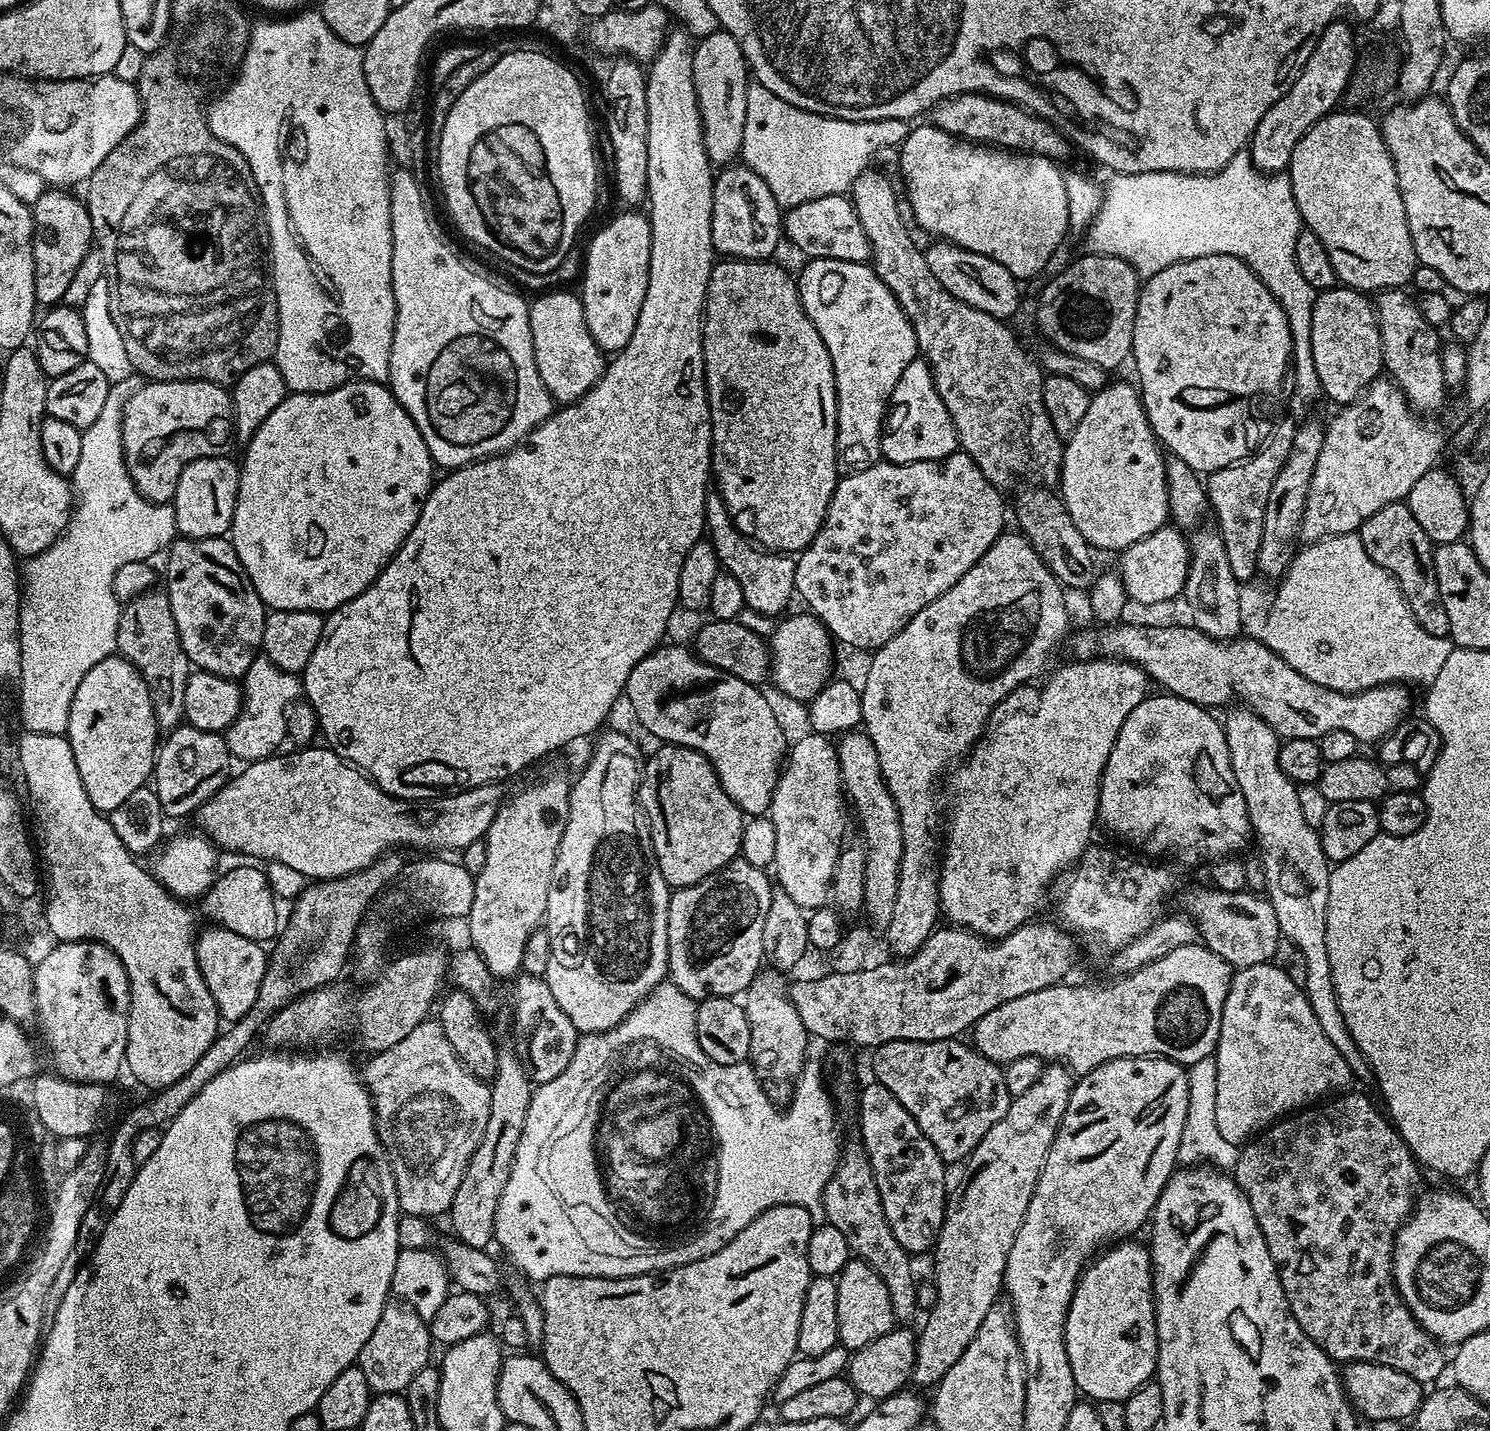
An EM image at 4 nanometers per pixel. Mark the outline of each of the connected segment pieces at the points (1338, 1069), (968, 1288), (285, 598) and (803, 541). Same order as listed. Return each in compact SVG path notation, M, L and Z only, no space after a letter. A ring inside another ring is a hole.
M1272 962L1233 971L1226 1006L1222 1006L1222 1026L1215 1050L1218 1066L1218 1099L1214 1115L1218 1131L1226 1142L1237 1146L1253 1139L1265 1128L1333 1094L1340 1094L1354 1080L1346 1058L1338 1054L1334 1042L1326 1038L1303 988L1294 985L1287 973Z
M1049 1063L1044 1069L1042 1078L1026 1090L1026 1094L1012 1097L1012 1105L986 1130L986 1134L978 1142L978 1146L963 1165L964 1177L949 1191L948 1202L944 1205L944 1221L942 1230L936 1239L934 1257L936 1256L936 1289L938 1298L936 1305L927 1309L924 1329L919 1329L916 1337L916 1357L911 1383L921 1384L931 1389L962 1358L962 1350L970 1346L974 1334L978 1334L978 1326L982 1326L982 1318L990 1314L992 1307L1002 1296L1006 1258L1010 1254L1010 1246L1014 1246L1014 1238L1018 1238L1018 1230L1022 1226L1022 1218L1026 1218L1026 1206L1030 1206L1030 1198L1034 1198L1034 1186L1038 1186L1038 1178L1042 1174L1042 1166L1046 1162L1046 1154L1050 1154L1050 1146L1058 1134L1058 1126L1062 1122L1062 1114L1066 1114L1066 1106L1070 1102L1073 1073L1063 1064Z
M348 380L340 388L329 392L294 392L266 417L266 422L258 426L258 430L246 441L238 502L232 519L230 539L238 554L238 562L246 570L254 590L258 590L258 598L262 598L265 609L278 610L310 610L327 614L346 602L358 598L376 581L378 574L392 561L394 554L406 542L410 530L414 530L414 522L418 522L418 514L422 514L422 506L426 502L434 483L434 465L432 455L418 430L414 426L414 418L406 414L398 398L392 393L387 383L379 380Z
M724 258L712 266L708 293L704 299L704 381L712 423L712 476L715 491L719 492L730 518L743 536L769 552L799 554L806 546L810 546L814 534L818 534L836 489L836 383L826 342L822 342L822 334L814 330L814 322L810 322L802 306L797 281L793 277L791 280L778 265L772 263L776 262L771 259Z

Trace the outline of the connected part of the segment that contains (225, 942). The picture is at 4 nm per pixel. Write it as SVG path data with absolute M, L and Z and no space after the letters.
M209 923L207 927L201 927L196 934L198 970L214 998L221 1021L233 1022L249 1013L250 1006L257 1001L259 986L266 977L269 953L261 941L246 938L221 924Z

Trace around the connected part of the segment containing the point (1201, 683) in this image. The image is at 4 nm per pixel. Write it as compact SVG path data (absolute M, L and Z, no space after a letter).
M1117 623L1115 626L1105 627L1097 634L1095 627L1073 635L1072 652L1076 660L1095 660L1098 653L1101 657L1113 660L1129 660L1136 664L1148 675L1149 681L1161 684L1165 693L1186 698L1195 704L1203 704L1209 710L1216 710L1219 704L1231 705L1232 699L1237 696L1243 707L1251 708L1269 724L1277 736L1285 741L1292 739L1310 739L1319 741L1322 734L1330 730L1347 730L1354 734L1354 738L1361 745L1372 744L1384 739L1409 715L1408 707L1412 700L1408 697L1409 689L1405 685L1383 684L1365 692L1338 692L1326 686L1318 686L1318 682L1310 682L1310 678L1302 678L1294 666L1290 666L1278 654L1274 654L1264 645L1263 639L1244 640L1233 638L1231 640L1215 640L1200 632L1197 628L1180 624L1168 624L1165 628L1143 628L1140 624Z

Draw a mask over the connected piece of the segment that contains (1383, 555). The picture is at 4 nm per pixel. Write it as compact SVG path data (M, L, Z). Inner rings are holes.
M1407 503L1382 506L1378 514L1370 514L1366 522L1358 529L1362 546L1366 546L1366 554L1382 566L1398 582L1418 626L1426 630L1426 634L1448 636L1450 618L1446 618L1446 606L1442 606L1442 594L1438 594L1438 578L1434 574L1433 543L1431 538L1418 526L1414 514L1410 514Z

